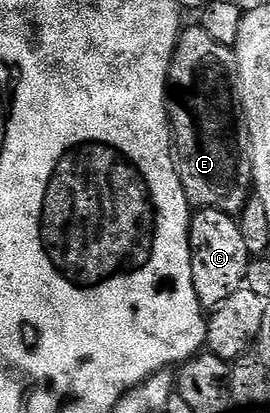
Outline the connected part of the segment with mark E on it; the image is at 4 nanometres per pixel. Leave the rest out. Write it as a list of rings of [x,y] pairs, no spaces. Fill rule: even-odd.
[[[202,26],[182,29],[179,45],[175,47],[175,54],[171,57],[171,71],[169,73],[169,119],[171,122],[171,135],[173,137],[173,155],[179,169],[179,181],[187,195],[188,204],[196,209],[212,208],[238,214],[243,211],[248,200],[253,195],[253,181],[251,178],[251,140],[245,135],[244,125],[241,123],[241,101],[237,95],[237,77],[235,74],[235,53],[230,47],[217,38],[213,38]]]

